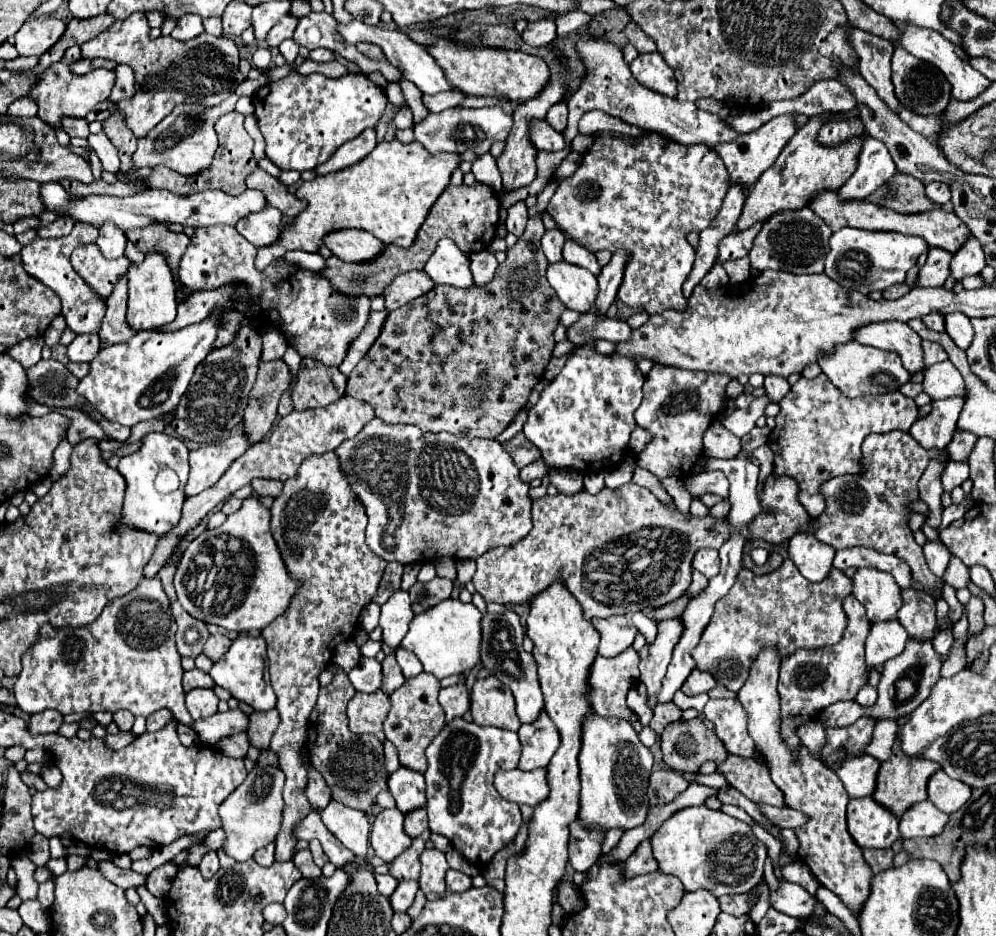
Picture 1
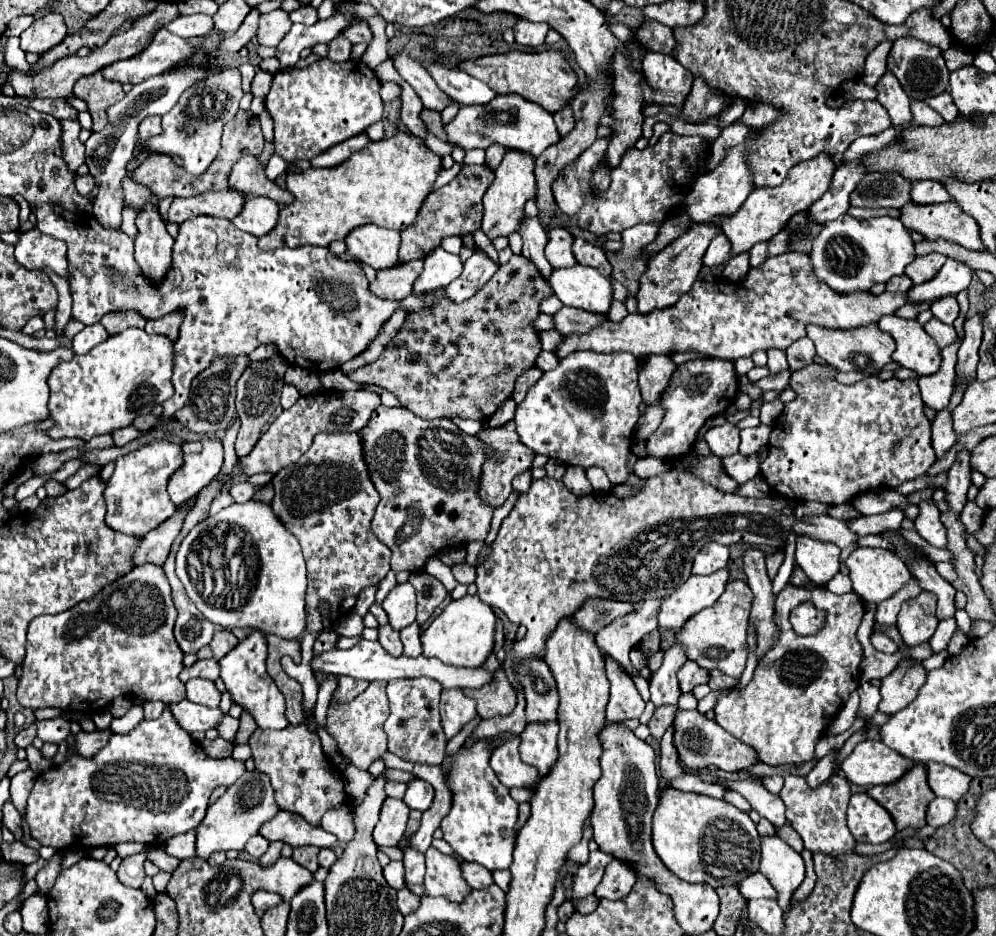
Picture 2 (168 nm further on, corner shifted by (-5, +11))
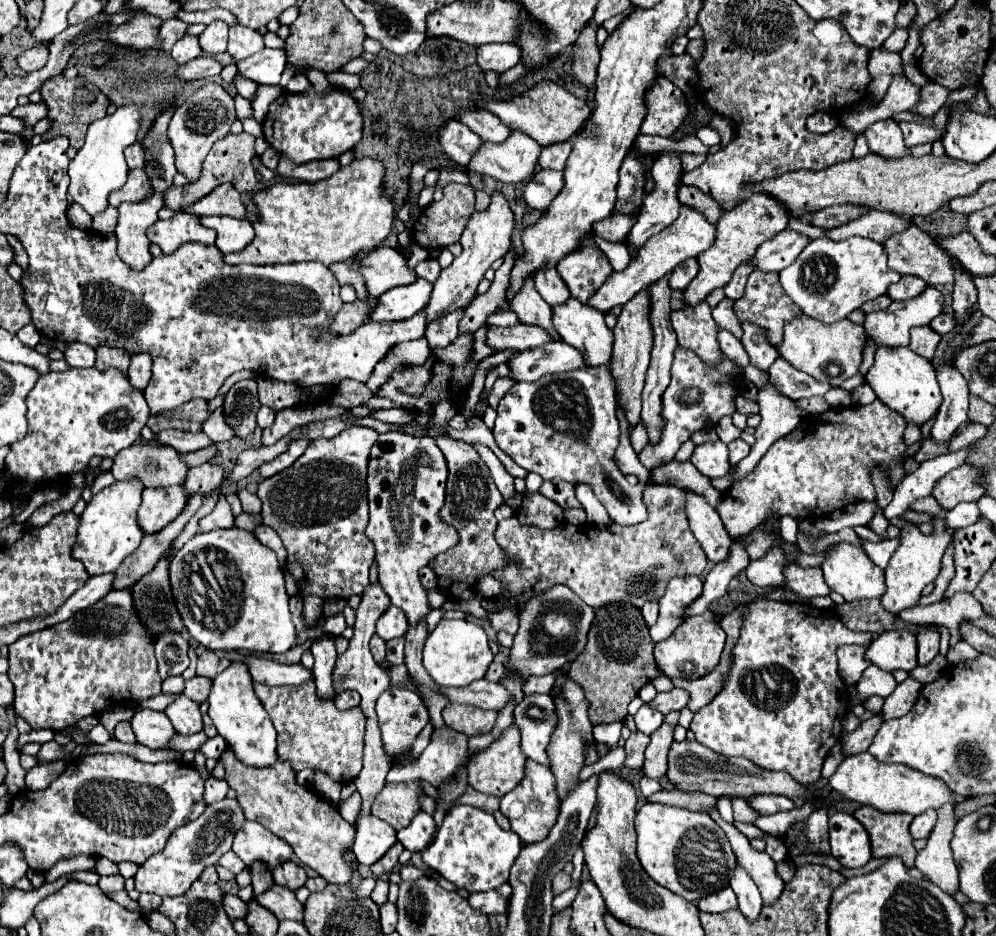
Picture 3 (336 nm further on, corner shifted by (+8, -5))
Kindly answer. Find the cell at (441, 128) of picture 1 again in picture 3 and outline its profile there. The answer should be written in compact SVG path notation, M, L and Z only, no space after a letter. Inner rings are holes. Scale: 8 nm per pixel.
M512 132L504 144L490 144L476 152L468 170L488 174L500 182L516 184L534 174L540 146L522 132Z

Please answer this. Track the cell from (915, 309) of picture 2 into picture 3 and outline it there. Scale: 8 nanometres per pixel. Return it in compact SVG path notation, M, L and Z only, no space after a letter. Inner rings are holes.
M868 340L863 352L863 362L859 370L860 375L866 375L868 370L871 368L872 364L874 363L875 351L876 346L874 342L872 342L872 340Z

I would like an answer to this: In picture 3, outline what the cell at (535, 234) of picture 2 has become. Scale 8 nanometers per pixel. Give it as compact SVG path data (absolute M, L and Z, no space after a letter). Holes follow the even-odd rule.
M526 280L522 290L516 294L516 298L510 304L512 312L516 312L518 320L522 324L534 324L540 328L546 328L546 332L552 332L554 340L562 340L558 332L554 332L552 324L552 308L542 300L542 296L534 288L534 280Z

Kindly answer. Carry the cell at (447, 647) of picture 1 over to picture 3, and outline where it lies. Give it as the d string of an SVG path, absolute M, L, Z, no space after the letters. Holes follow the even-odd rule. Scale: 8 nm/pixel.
M442 620L436 630L426 638L424 668L440 686L464 688L474 680L484 678L494 654L488 646L488 636L476 622L470 620Z

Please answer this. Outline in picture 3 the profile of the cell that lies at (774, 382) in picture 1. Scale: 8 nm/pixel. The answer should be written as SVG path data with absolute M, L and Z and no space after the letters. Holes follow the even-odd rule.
M748 320L742 322L742 346L750 356L750 362L760 368L760 370L768 370L774 360L778 358L778 352L774 348L770 348L770 344L766 344L766 332L762 332L762 328L758 328L758 324L750 324Z

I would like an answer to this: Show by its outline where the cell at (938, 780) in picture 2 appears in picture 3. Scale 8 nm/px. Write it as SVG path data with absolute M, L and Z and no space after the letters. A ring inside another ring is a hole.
M868 752L844 758L840 762L838 770L830 776L830 786L838 794L842 794L844 798L860 802L864 806L872 806L872 808L886 812L886 814L906 812L906 814L916 816L928 808L936 810L946 802L960 803L964 801L964 797L954 796L942 780L938 780L934 776L926 776L926 774L922 774L910 766L904 766L904 764L878 762Z

